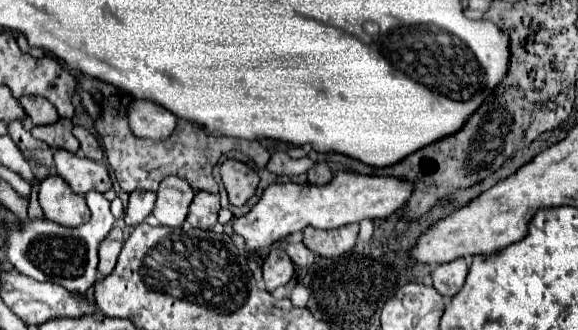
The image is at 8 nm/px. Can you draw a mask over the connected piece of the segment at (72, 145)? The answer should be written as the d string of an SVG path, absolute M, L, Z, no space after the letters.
M60 119L54 125L42 125L34 127L32 135L44 143L48 143L52 149L66 149L76 153L80 149L78 139L72 135L72 121L70 119Z

